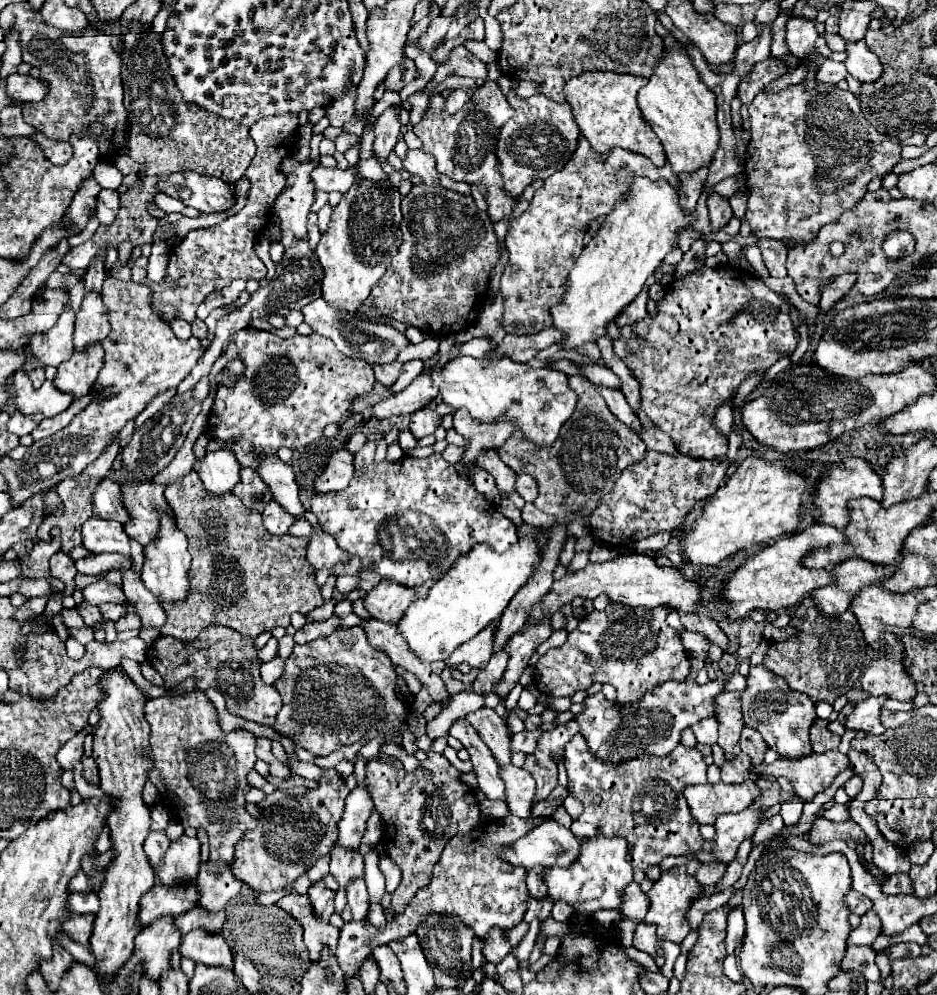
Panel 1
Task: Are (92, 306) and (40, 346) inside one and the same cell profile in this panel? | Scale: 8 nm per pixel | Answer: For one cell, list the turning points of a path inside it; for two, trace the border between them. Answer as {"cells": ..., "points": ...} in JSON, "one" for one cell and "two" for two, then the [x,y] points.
{"cells":"two","points":[[75,351],[73,345],[73,337],[75,332],[76,314]]}

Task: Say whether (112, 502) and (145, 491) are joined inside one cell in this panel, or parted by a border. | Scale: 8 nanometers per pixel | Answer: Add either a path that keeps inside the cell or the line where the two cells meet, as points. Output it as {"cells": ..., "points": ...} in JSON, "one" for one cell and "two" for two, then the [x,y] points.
{"cells":"two","points":[[121,485],[123,503],[125,503],[125,505],[127,506],[131,518],[130,522],[123,525]]}

